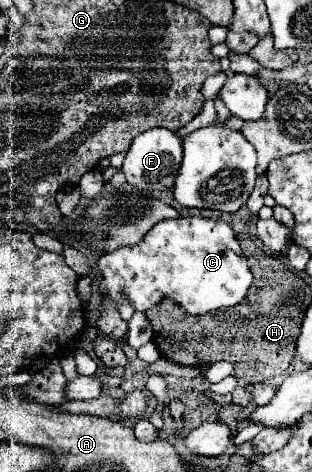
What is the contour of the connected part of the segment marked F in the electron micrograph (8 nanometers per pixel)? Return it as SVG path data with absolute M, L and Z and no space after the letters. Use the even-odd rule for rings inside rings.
M155 127L155 129L149 129L141 135L137 135L125 155L125 161L123 161L123 175L127 179L127 183L143 193L143 195L155 195L155 193L163 193L163 191L171 191L173 189L173 183L175 183L175 175L179 171L179 165L181 165L181 159L183 159L183 145L181 145L181 139L169 131L169 129L163 129L163 127Z

